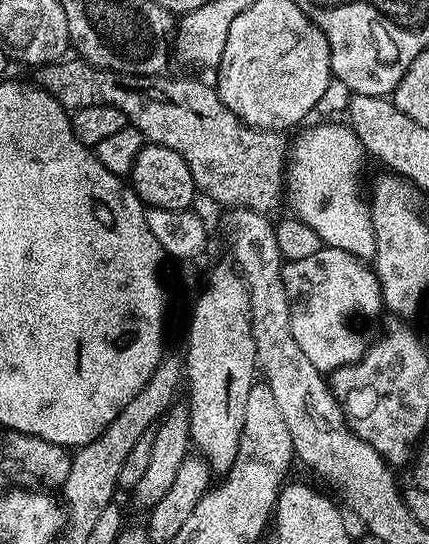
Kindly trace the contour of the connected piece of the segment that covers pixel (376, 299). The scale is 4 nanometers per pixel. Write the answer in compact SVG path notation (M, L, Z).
M333 246L306 260L284 262L284 287L290 300L290 328L298 348L322 372L361 362L370 345L364 329L385 309L380 280L367 261Z

